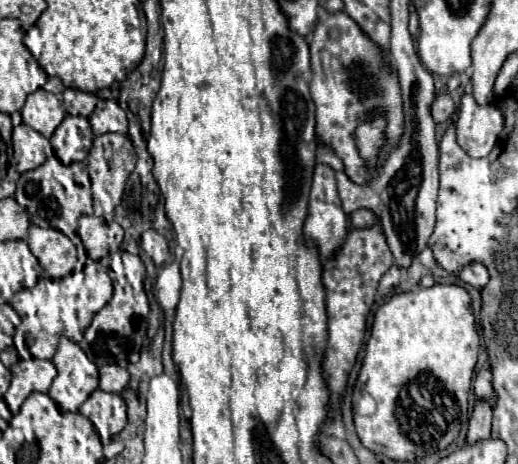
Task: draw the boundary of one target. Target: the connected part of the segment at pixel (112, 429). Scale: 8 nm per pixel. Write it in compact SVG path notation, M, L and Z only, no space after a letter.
M101 389L93 391L79 407L79 413L91 419L103 445L107 445L127 425L127 407L117 393L105 393Z

